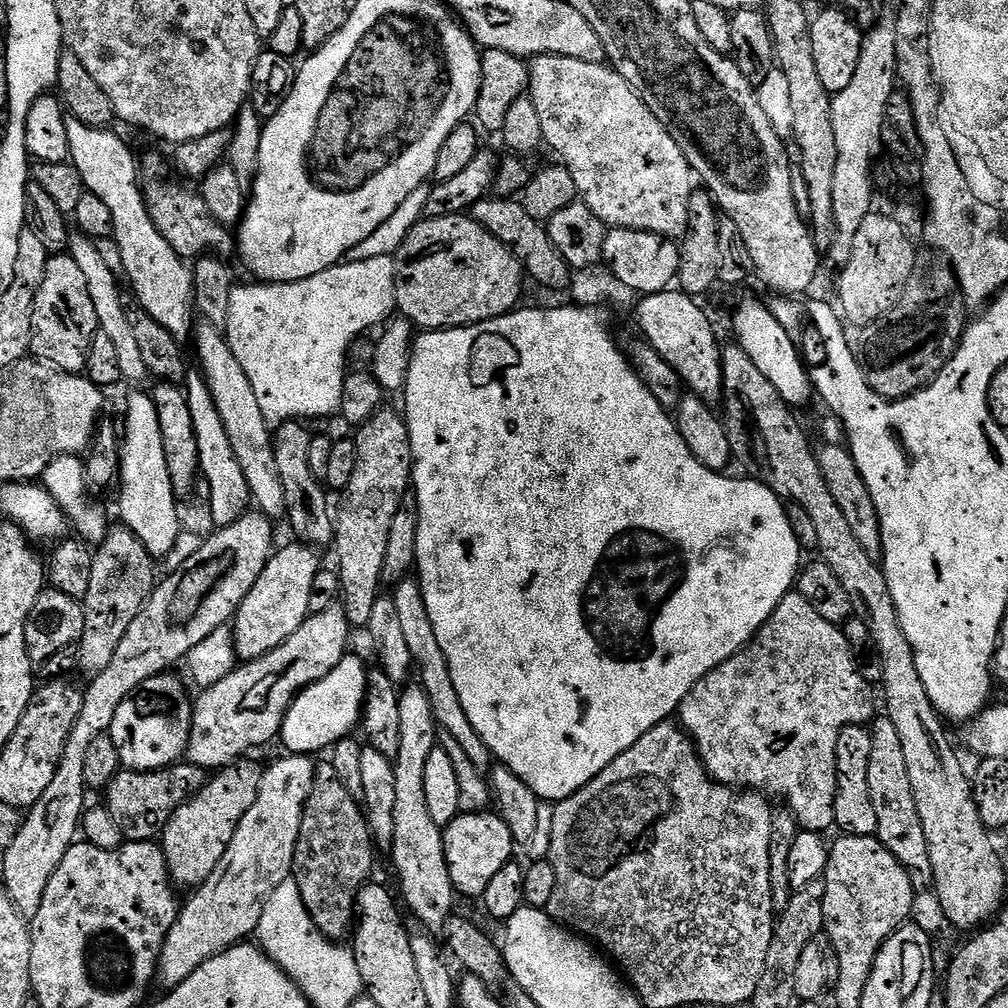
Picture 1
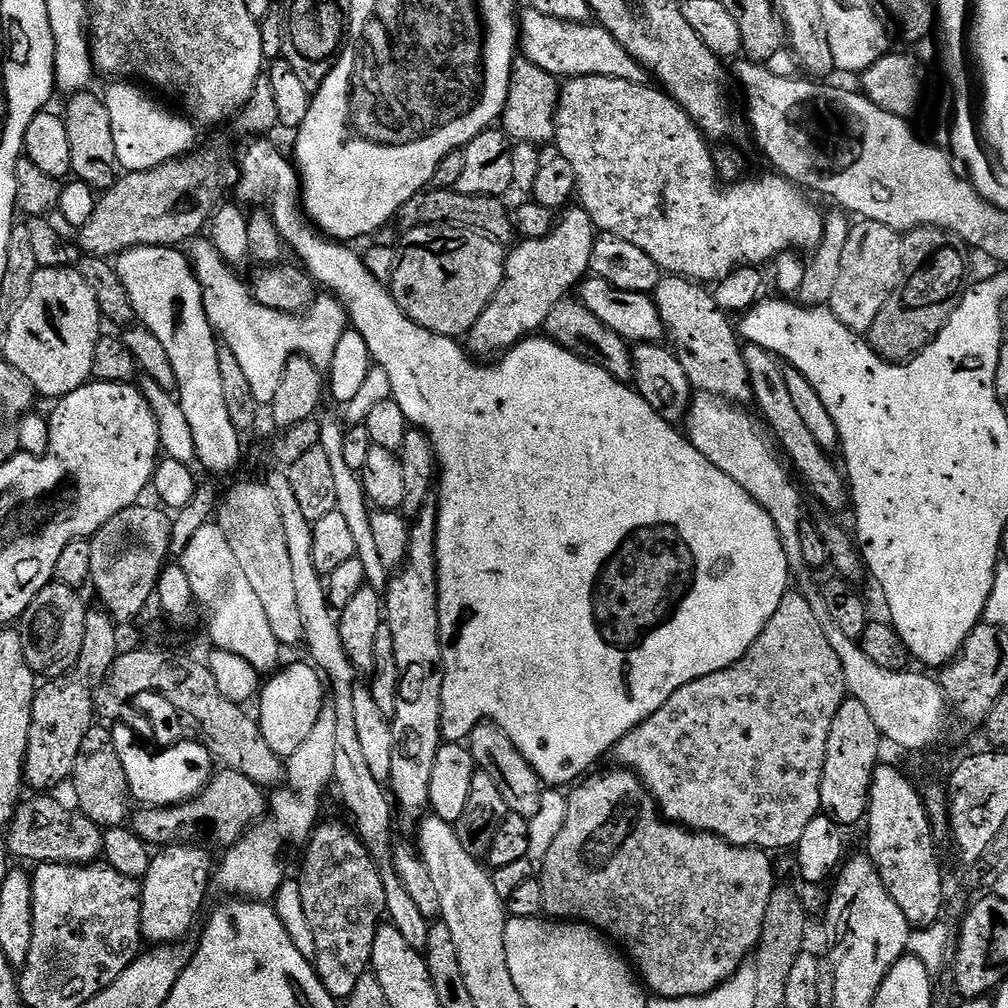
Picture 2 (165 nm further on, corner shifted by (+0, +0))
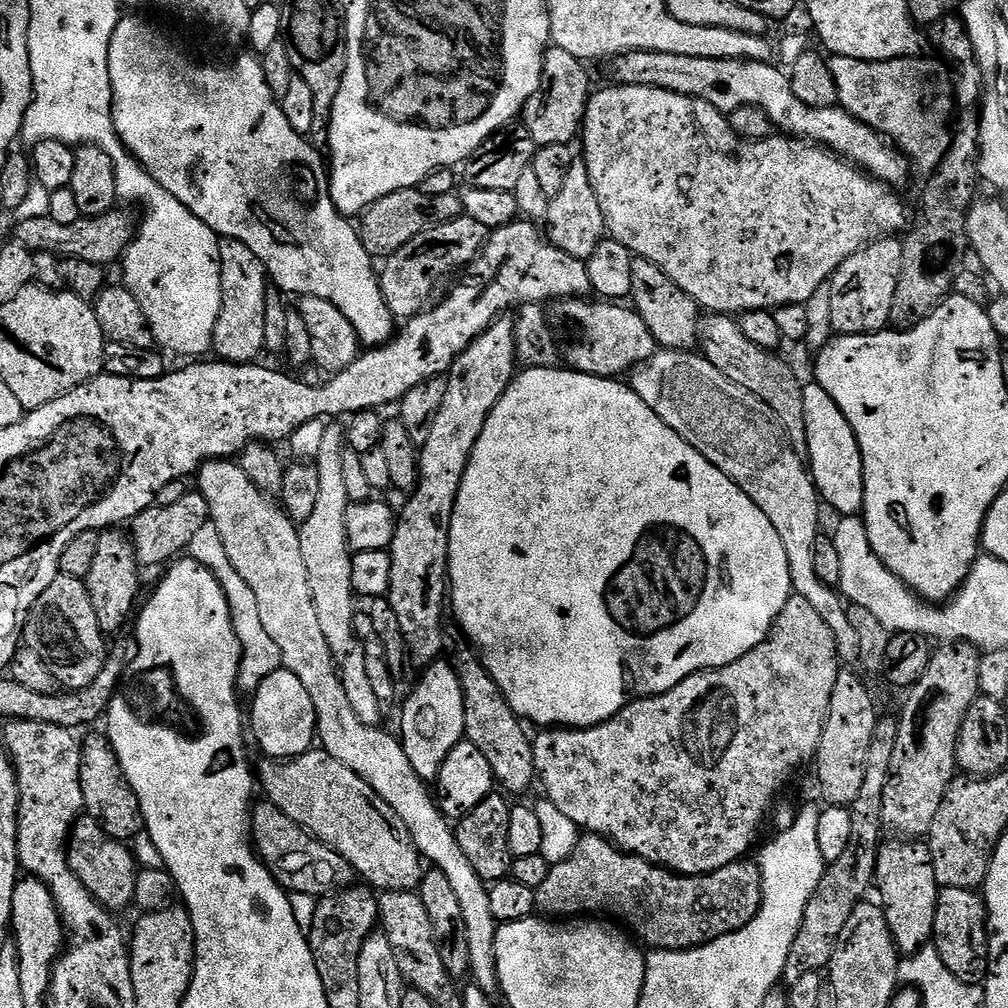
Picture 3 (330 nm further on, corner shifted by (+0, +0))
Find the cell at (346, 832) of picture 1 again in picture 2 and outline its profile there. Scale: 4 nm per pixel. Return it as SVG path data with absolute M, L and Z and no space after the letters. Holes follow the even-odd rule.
M326 820L317 823L303 849L304 865L300 868L298 883L302 910L306 910L306 922L310 922L310 931L314 934L315 970L333 1000L346 1002L354 994L358 978L369 971L376 931L388 907L380 864L372 859L367 846L347 823Z

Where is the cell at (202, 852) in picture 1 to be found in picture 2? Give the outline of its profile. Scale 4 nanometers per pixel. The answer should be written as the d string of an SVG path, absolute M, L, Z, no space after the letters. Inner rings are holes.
M169 844L153 855L140 886L140 934L149 945L181 943L185 939L184 935L195 926L196 915L203 910L204 899L208 896L208 884L210 888L214 880L212 856L209 849L194 844Z

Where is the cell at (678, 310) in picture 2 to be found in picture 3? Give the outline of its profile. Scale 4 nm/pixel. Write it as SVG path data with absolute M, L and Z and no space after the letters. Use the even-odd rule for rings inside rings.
M633 259L630 300L635 312L642 318L642 322L646 322L650 334L654 334L656 343L661 349L673 348L683 352L697 347L702 319L700 305L696 304L694 298L690 298L690 294L686 294L677 284L670 282L667 274L658 270L654 262Z

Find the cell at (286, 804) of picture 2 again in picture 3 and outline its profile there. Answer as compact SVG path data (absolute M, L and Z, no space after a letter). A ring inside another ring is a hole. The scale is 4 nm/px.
M332 422L320 436L320 449L316 452L314 463L318 470L318 502L314 514L299 525L302 542L302 558L306 561L306 578L310 578L310 594L314 598L314 611L318 613L318 623L326 646L332 655L343 658L356 640L354 618L358 611L350 582L350 566L353 551L348 547L346 530L346 510L349 498L346 494L342 471L342 454L346 447L346 428L343 423Z

